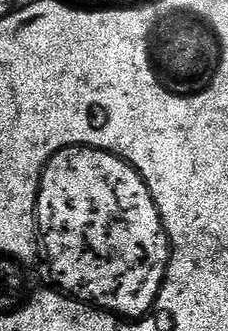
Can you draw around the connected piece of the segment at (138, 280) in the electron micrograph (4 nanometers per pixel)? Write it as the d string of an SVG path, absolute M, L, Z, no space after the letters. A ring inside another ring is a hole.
M64 152L58 156L58 160L50 165L50 172L46 172L46 184L42 186L42 228L50 258L54 260L54 272L58 272L58 280L62 280L62 284L66 284L70 291L127 314L141 313L151 305L154 291L161 280L162 264L166 260L166 240L162 240L162 228L158 228L158 216L154 216L154 206L150 204L145 188L138 184L138 177L129 168L122 168L122 164L118 164L118 160L110 160L110 156L98 156L98 152Z

